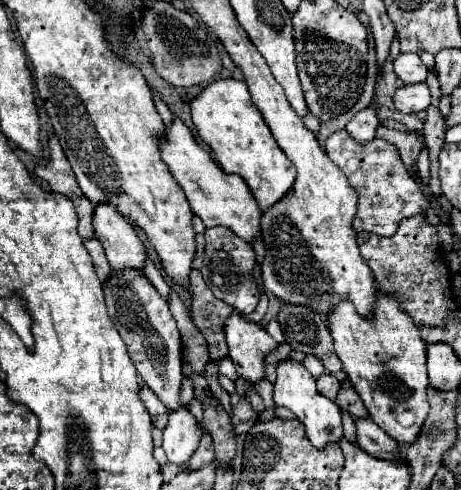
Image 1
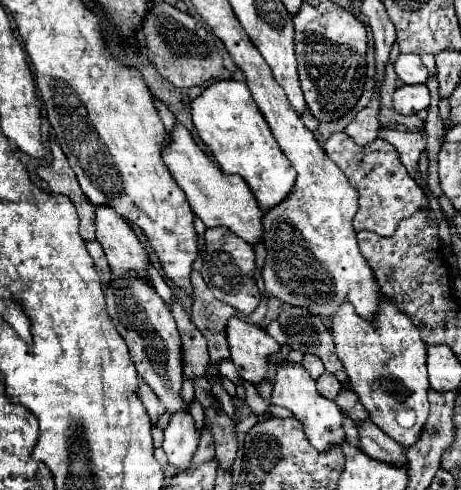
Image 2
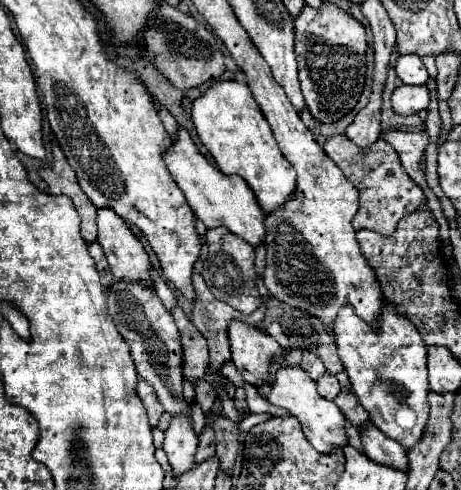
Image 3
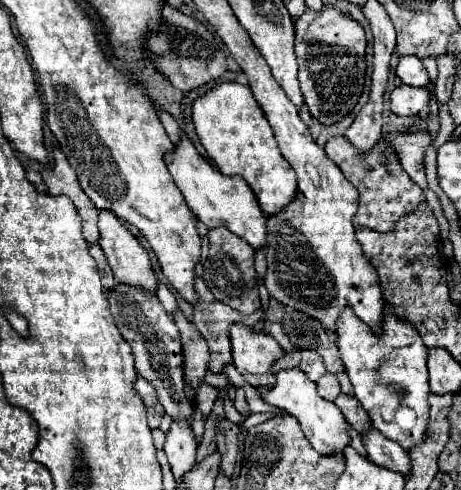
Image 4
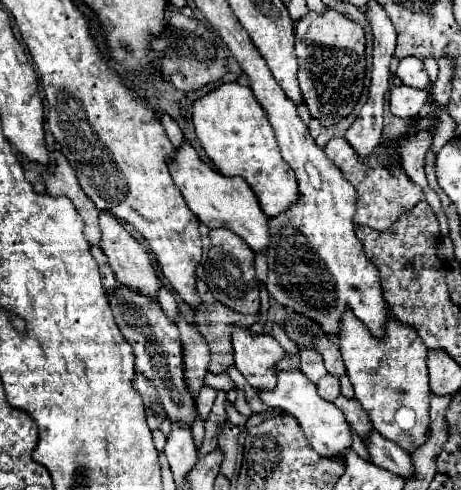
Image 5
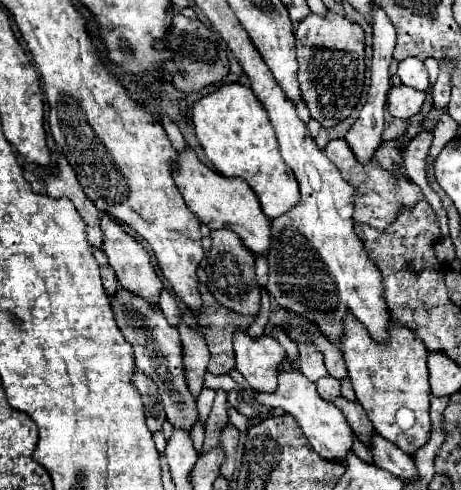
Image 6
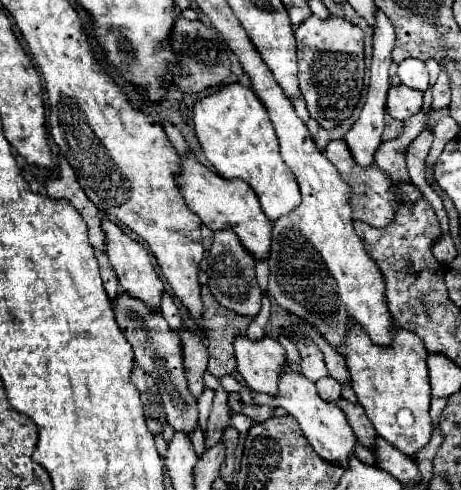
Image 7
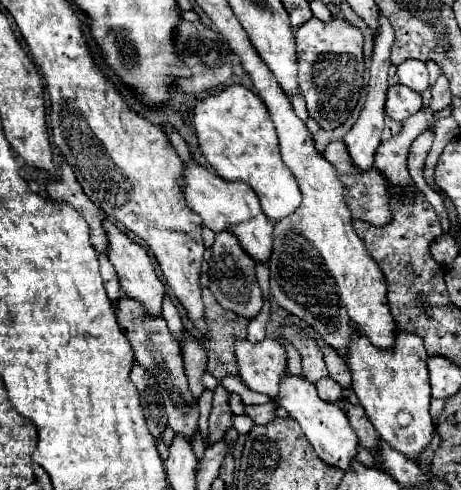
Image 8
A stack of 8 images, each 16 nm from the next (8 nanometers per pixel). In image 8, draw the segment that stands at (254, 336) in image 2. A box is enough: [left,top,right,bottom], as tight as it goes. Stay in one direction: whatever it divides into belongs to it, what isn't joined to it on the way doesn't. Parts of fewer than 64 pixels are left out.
[236,340,286,398]

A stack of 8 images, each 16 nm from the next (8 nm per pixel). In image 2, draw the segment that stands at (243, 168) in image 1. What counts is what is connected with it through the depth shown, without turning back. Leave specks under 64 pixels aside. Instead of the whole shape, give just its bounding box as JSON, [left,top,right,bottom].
[192,80,296,212]

